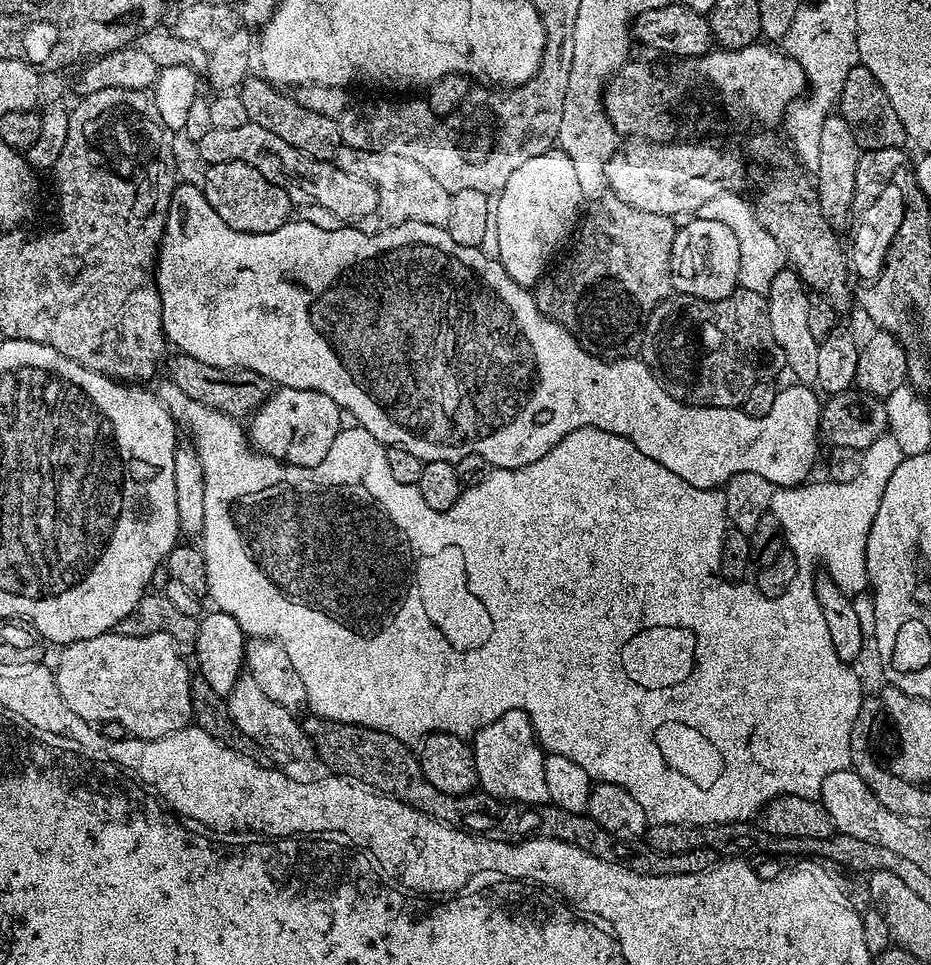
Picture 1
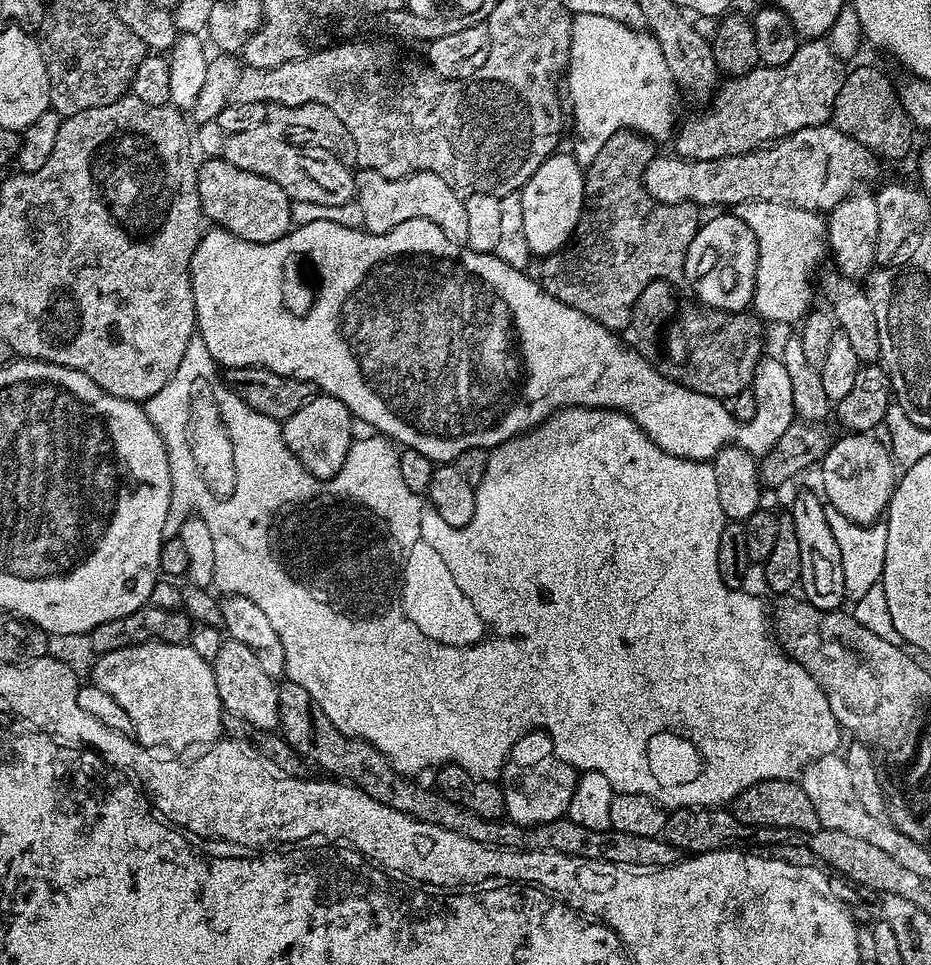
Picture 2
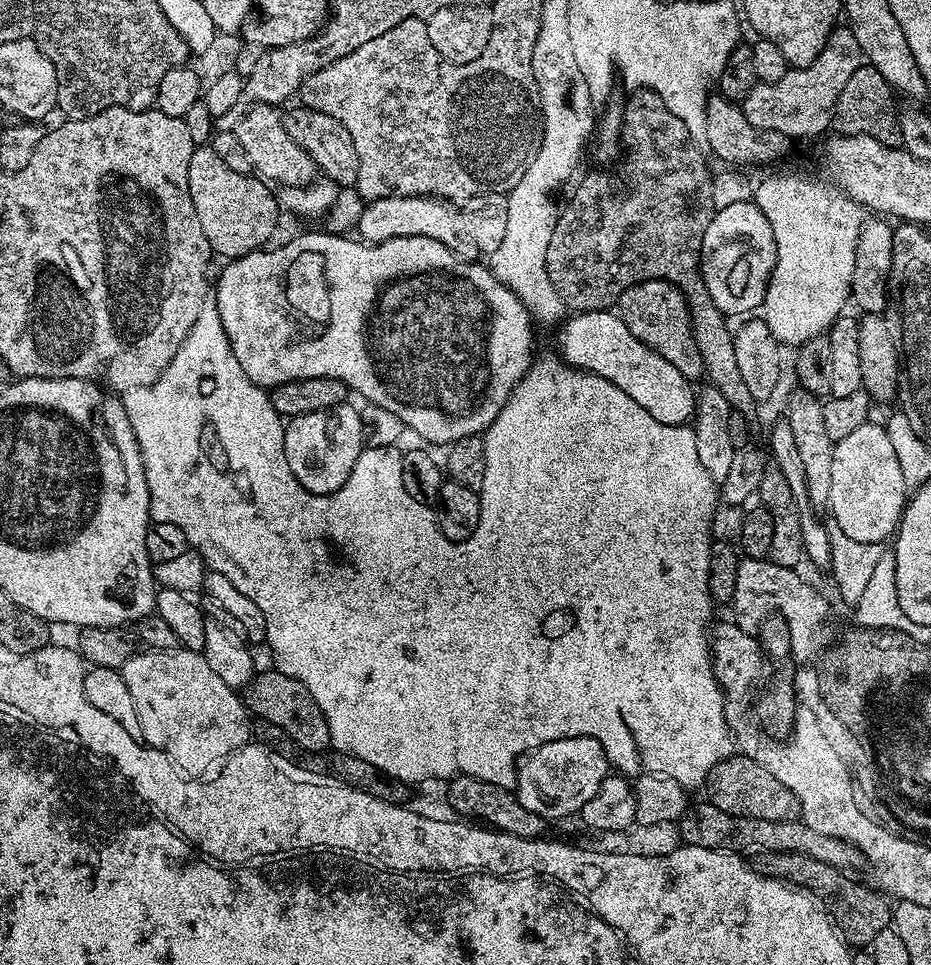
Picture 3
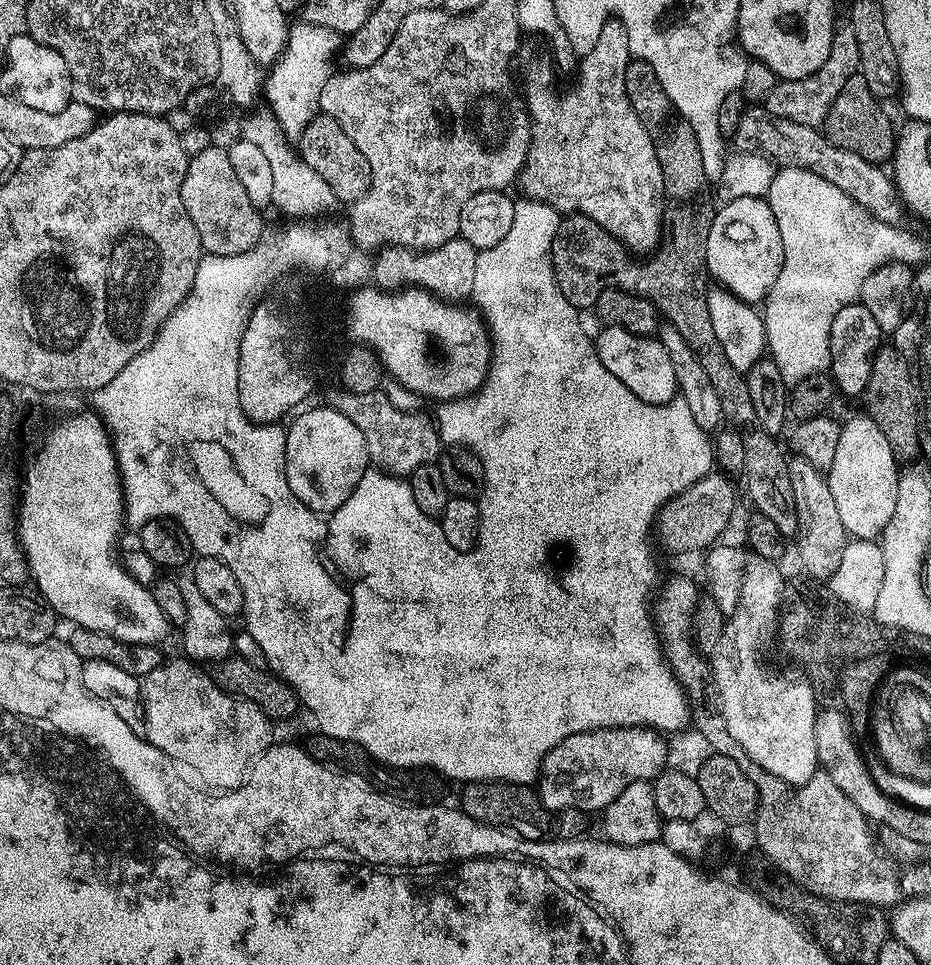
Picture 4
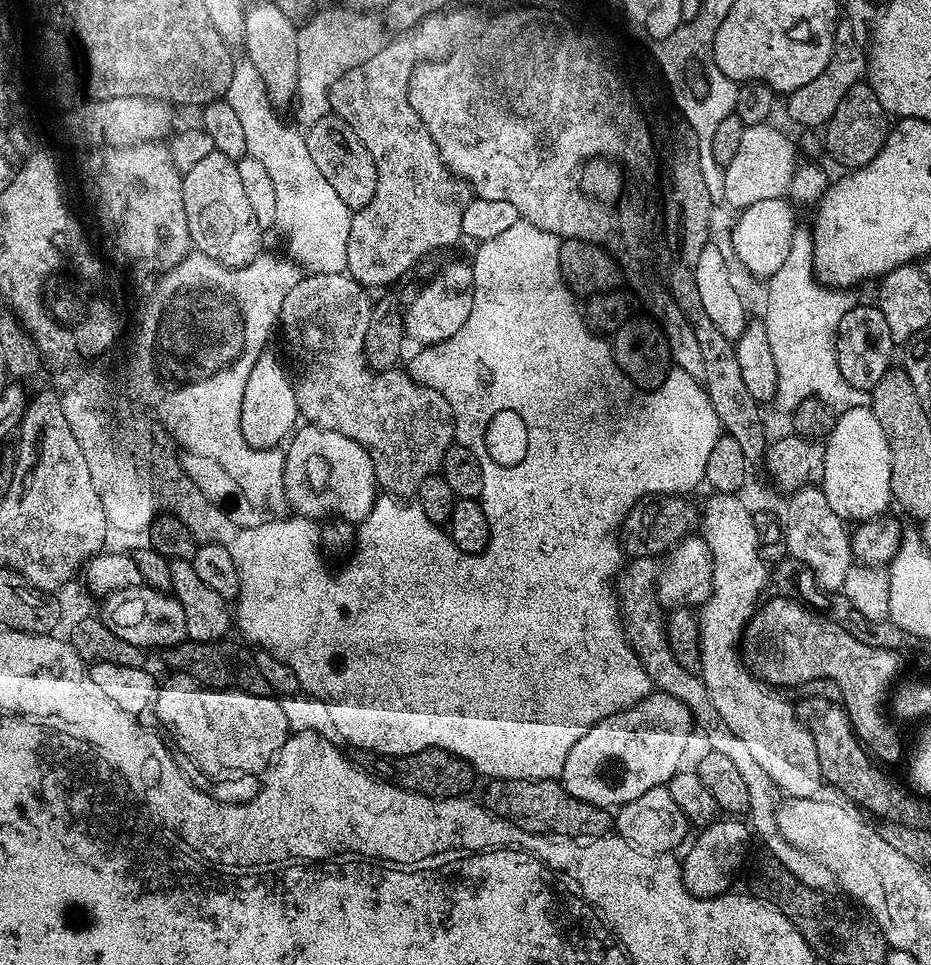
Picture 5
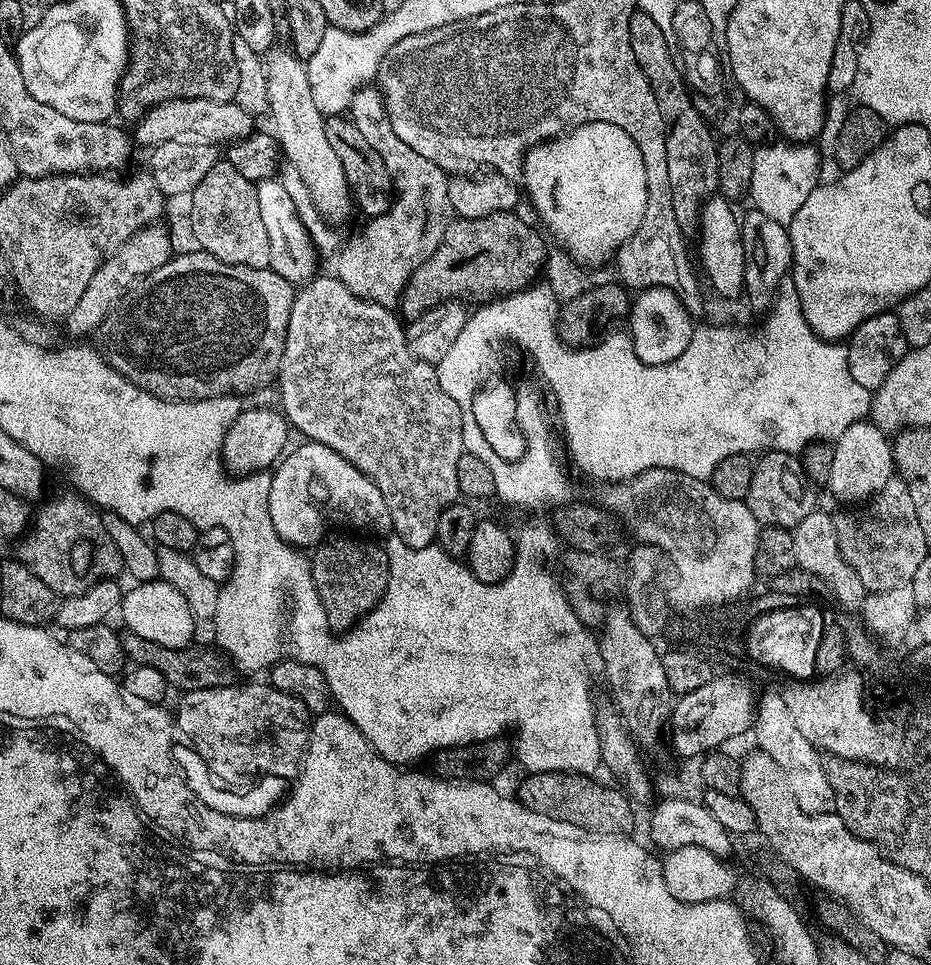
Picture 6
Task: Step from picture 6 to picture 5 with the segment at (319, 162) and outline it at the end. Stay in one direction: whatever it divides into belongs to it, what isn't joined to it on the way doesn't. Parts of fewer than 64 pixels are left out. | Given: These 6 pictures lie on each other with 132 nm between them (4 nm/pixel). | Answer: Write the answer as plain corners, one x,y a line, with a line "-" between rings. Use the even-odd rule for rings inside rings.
264,2
257,8
249,7
245,11
246,30
244,31
244,42
242,45
243,55
258,70
259,77
266,84
266,90
269,92
269,100
277,109
284,110
284,107
291,105
296,100
296,87
298,86
298,32
297,25
290,22
290,18
286,18
286,14
282,14
282,10
278,10
278,6
274,6
270,2

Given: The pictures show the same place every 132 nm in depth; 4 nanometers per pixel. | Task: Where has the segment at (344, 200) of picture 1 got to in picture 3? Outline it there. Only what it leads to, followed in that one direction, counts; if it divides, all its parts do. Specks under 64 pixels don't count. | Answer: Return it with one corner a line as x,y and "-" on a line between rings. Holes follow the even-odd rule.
254,104
237,119
235,133
250,158
252,172
265,181
285,188
297,188
317,179
316,164
308,157
306,150
302,150
302,146
298,146
298,142
294,142
290,134
286,134
284,118
279,107

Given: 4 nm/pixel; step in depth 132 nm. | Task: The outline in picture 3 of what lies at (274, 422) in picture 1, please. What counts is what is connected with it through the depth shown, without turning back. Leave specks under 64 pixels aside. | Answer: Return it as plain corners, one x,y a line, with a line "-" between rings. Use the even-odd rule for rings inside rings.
345,402
329,408
327,412
302,414
291,417
287,421
284,429
284,457
294,478
298,478
298,482
303,488
314,494
325,496
331,492
337,492
346,482
346,478
350,478
350,474
354,470
354,462
358,462
360,453
365,449
360,413
355,407
352,409
350,405
351,403

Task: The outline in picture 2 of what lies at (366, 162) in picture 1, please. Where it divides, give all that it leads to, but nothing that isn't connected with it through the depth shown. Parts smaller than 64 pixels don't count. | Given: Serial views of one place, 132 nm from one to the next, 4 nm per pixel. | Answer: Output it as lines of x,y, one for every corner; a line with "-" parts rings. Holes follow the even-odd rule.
365,168
355,173
356,177
356,194
355,199
362,206
362,218
364,219
363,227
374,234
386,234
394,230
402,222
410,218
426,218
434,222
450,238
450,242
464,246
467,245
468,239
466,233
470,227
466,219
466,206
459,192
438,174
433,172
415,172
413,176
403,176
397,180
386,178
374,170

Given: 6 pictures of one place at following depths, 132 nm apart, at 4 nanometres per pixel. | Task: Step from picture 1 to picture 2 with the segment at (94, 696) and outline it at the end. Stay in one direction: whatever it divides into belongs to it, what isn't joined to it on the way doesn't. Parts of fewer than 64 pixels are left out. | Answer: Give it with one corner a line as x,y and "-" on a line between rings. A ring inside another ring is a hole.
151,640
145,644
126,646
122,650
101,652
95,659
91,683
110,694
110,698
114,698
114,702
130,714
135,739
145,748
155,749
155,744
161,744
164,748
192,748
195,744
211,746
221,739
225,711
224,703
218,698
218,682
214,682
211,663
201,658
191,643
167,644
161,640

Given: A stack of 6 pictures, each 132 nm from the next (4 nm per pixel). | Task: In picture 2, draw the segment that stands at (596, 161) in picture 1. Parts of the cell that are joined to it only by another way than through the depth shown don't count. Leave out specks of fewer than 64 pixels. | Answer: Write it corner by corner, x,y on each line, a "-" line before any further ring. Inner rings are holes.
582,14
581,16
573,16
572,18
572,41
570,42
570,54
568,55
568,66
566,69
566,84
568,80
568,92
566,88
566,96
572,99
572,112
570,108
570,128
576,131
576,136
580,140
576,140
570,147
571,155
576,157
581,166
586,166
590,162
594,162
594,158
598,158
598,150
602,150
602,146
606,146
606,141
614,134
631,130
641,133
649,138
657,138
663,132
671,133
676,120
676,96
678,97
678,89
673,81
668,67
666,66
666,58
662,58
662,50
658,46
658,42
647,31
627,28
622,26
622,22
616,22
610,18
602,18
598,14

